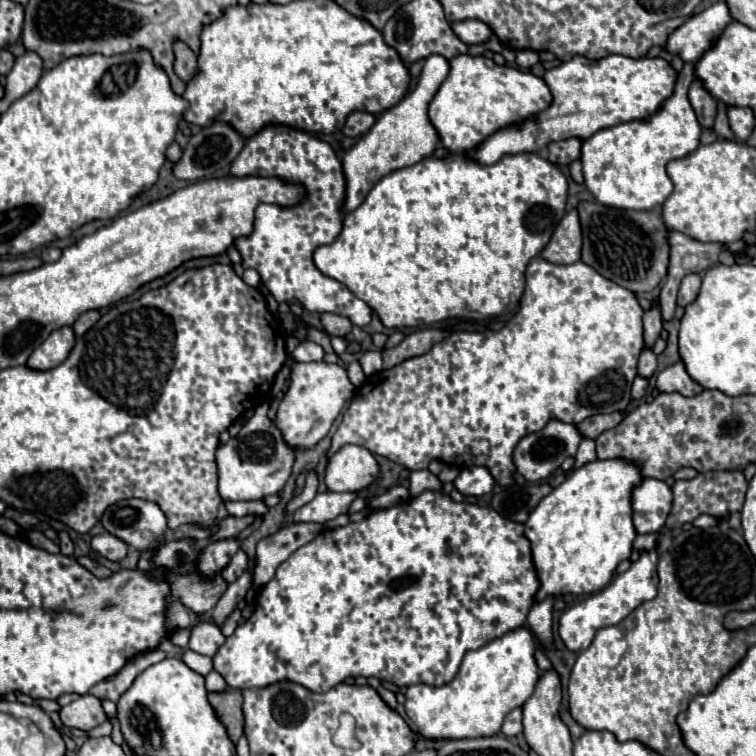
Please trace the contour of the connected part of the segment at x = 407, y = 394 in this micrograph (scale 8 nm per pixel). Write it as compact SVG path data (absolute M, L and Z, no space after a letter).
M537 256L527 266L525 278L527 278L527 284L525 284L525 292L523 292L519 310L501 330L497 330L497 332L493 332L493 330L489 330L489 332L453 332L443 342L437 342L429 352L425 352L421 356L407 358L389 370L381 370L381 372L365 378L363 386L359 386L347 412L343 414L343 420L331 440L331 448L329 448L327 456L333 456L345 444L359 444L359 446L371 450L373 454L385 456L387 460L401 464L409 470L425 470L431 460L439 460L443 464L455 466L459 470L469 468L469 466L485 466L493 474L493 478L499 486L509 486L509 484L513 484L513 474L515 474L513 450L523 436L543 430L551 420L579 424L581 420L595 416L595 414L625 412L627 406L631 404L631 384L637 374L637 358L641 354L641 348L645 346L643 322L641 322L643 308L639 306L637 296L633 292L625 290L623 286L609 282L607 278L597 274L591 266L583 264L581 260L575 264L569 264L569 266L557 266L557 264L551 264L551 262L543 260L541 256Z

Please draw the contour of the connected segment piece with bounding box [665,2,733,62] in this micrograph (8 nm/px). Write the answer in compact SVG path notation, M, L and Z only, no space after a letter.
M717 2L673 30L673 34L667 38L665 50L669 54L679 54L683 62L697 62L731 20L733 18L727 10L727 4Z

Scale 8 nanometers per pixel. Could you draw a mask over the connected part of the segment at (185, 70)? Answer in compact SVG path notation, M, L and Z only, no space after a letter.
M181 40L173 42L173 50L175 50L175 74L183 82L187 82L197 70L197 58L193 50L189 50L189 46L185 46L185 42Z

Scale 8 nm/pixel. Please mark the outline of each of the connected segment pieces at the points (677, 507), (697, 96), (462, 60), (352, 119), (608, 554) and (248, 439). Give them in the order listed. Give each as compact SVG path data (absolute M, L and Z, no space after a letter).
M703 472L693 480L677 480L673 486L673 508L667 516L665 526L675 528L685 522L693 522L701 514L711 514L719 520L727 520L731 512L741 510L745 504L747 480L743 472Z
M693 80L689 88L689 102L697 114L697 120L703 128L713 128L715 114L717 114L717 100L709 96L707 90L703 90L699 80Z
M461 54L457 58L451 58L449 60L449 68L451 70L449 70L445 82L439 86L437 94L429 102L429 120L437 128L437 134L439 134L441 144L449 152L453 152L453 154L463 154L463 152L473 150L489 134L497 132L503 126L517 124L517 122L525 120L529 114L535 114L535 112L545 110L549 106L549 102L551 102L551 92L549 92L547 84L541 78L533 76L531 72L519 70L519 68L497 66L491 58Z
M353 112L347 118L347 124L343 128L343 134L355 138L355 136L361 136L361 134L369 132L369 128L373 124L375 124L375 116L373 114L369 114L369 112Z
M595 460L583 468L577 468L561 486L557 486L537 504L525 522L525 538L531 542L533 564L541 582L541 588L535 594L535 602L561 594L593 594L601 590L601 586L609 584L617 564L627 560L633 550L637 532L631 522L631 488L637 482L641 482L639 468L631 466L627 460Z
M265 404L257 406L253 418L243 426L243 430L235 438L229 438L225 444L217 448L215 456L217 474L219 474L217 490L225 502L259 500L277 494L291 476L293 460L295 460L293 450L283 442L281 432L269 420Z

